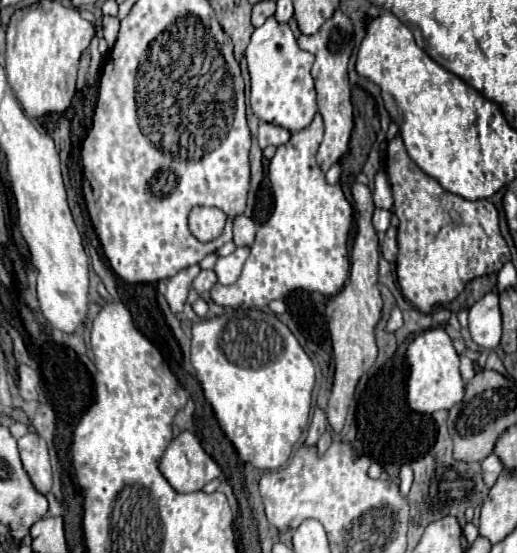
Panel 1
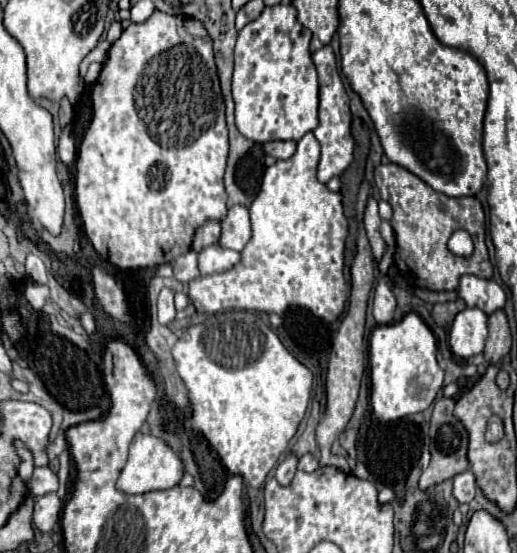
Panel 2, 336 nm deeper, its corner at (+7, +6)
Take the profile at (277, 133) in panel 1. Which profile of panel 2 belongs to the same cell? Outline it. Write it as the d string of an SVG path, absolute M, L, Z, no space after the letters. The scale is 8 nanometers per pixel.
M269 141L263 145L265 153L275 157L275 159L289 159L295 149L297 149L297 143L295 141Z

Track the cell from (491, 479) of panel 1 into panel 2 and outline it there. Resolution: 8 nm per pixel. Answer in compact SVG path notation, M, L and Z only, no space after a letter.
M471 471L453 477L453 497L457 503L471 503L475 497L475 477Z

